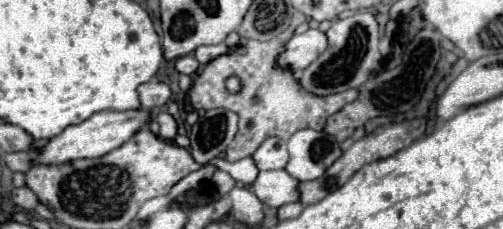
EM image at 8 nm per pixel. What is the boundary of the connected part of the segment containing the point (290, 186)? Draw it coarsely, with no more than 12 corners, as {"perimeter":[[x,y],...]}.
{"perimeter":[[286,170],[260,172],[252,192],[280,208],[300,202],[300,182]]}

